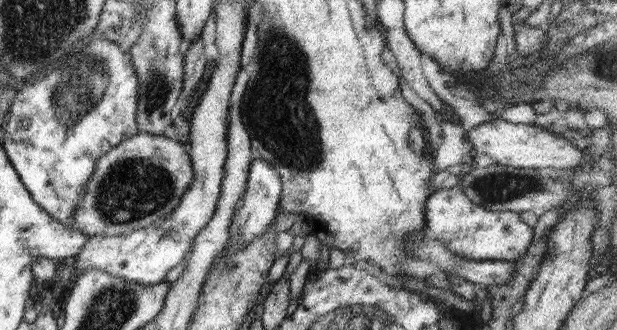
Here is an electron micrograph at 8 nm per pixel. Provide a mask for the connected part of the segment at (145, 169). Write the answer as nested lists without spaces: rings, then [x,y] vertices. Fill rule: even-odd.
[[[139,132],[124,138],[97,159],[85,192],[74,206],[73,223],[89,238],[120,236],[145,228],[177,206],[193,177],[190,156],[183,142]]]

